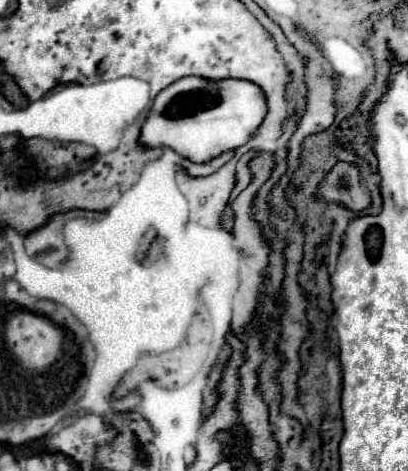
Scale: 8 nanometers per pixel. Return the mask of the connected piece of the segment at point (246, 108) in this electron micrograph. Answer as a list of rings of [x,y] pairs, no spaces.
[[[182,77],[158,93],[144,121],[140,141],[150,147],[170,147],[194,163],[208,161],[222,151],[244,145],[266,115],[266,101],[258,85],[250,81],[224,79],[204,81]]]

